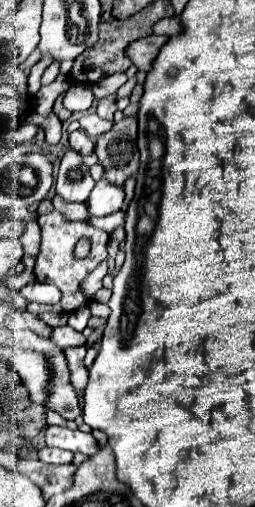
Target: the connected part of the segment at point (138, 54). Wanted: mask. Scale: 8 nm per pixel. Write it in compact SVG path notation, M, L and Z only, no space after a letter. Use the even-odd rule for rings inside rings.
M147 35L147 37L141 37L137 41L131 41L125 49L127 57L133 61L133 65L141 71L149 71L151 69L151 61L153 57L159 53L159 47L167 41L167 37L161 37L161 35Z

